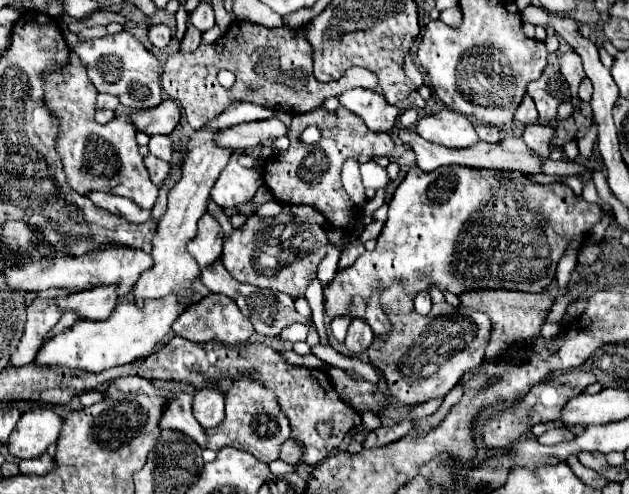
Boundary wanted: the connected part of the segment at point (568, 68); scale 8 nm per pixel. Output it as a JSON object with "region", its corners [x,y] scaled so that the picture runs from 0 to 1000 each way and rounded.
{"region":[[[913,101],[890,113],[890,146],[900,158],[909,194],[916,198],[919,194],[919,170],[928,158],[928,142],[925,142],[925,121],[922,121],[922,113]]]}

